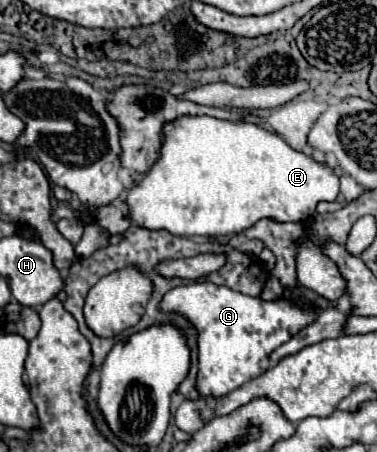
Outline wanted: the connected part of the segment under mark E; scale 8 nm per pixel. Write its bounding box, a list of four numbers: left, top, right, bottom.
[130,117,338,235]

